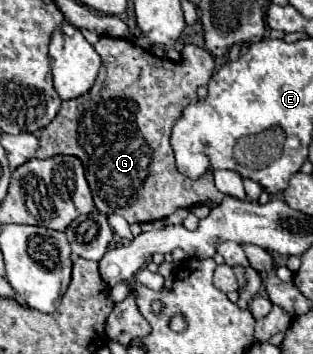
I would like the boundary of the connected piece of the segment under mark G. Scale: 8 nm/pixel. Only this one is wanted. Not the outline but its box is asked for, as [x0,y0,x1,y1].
[36,35,226,223]

